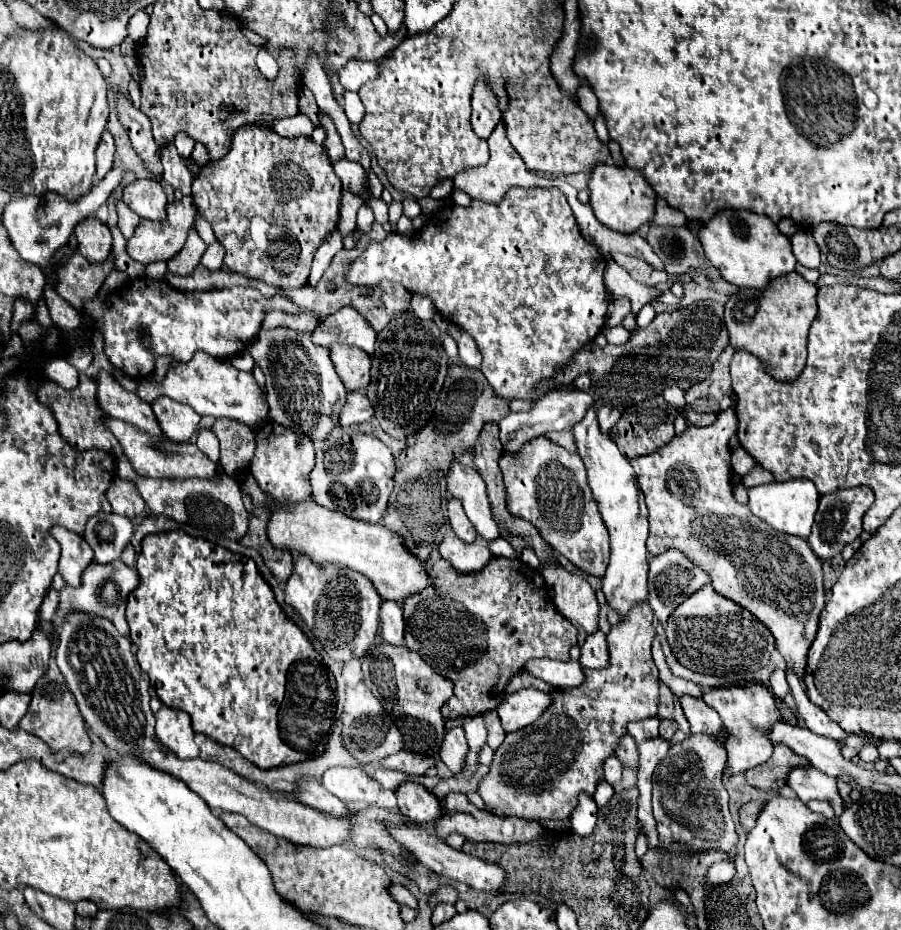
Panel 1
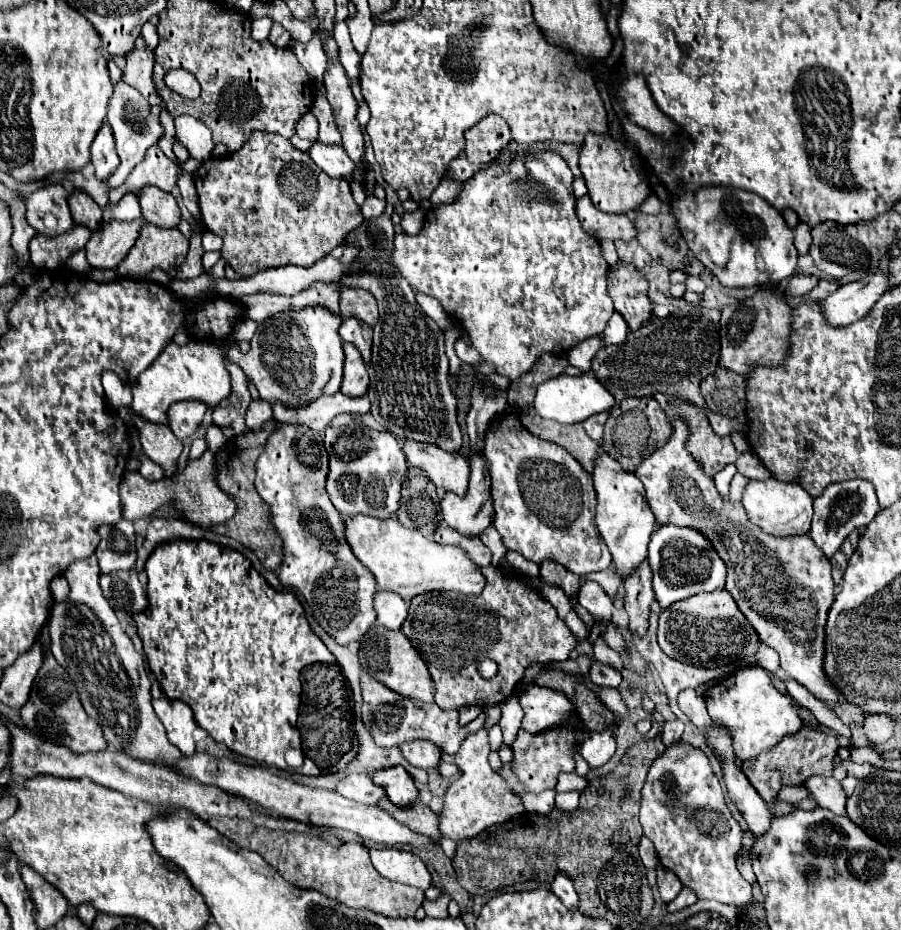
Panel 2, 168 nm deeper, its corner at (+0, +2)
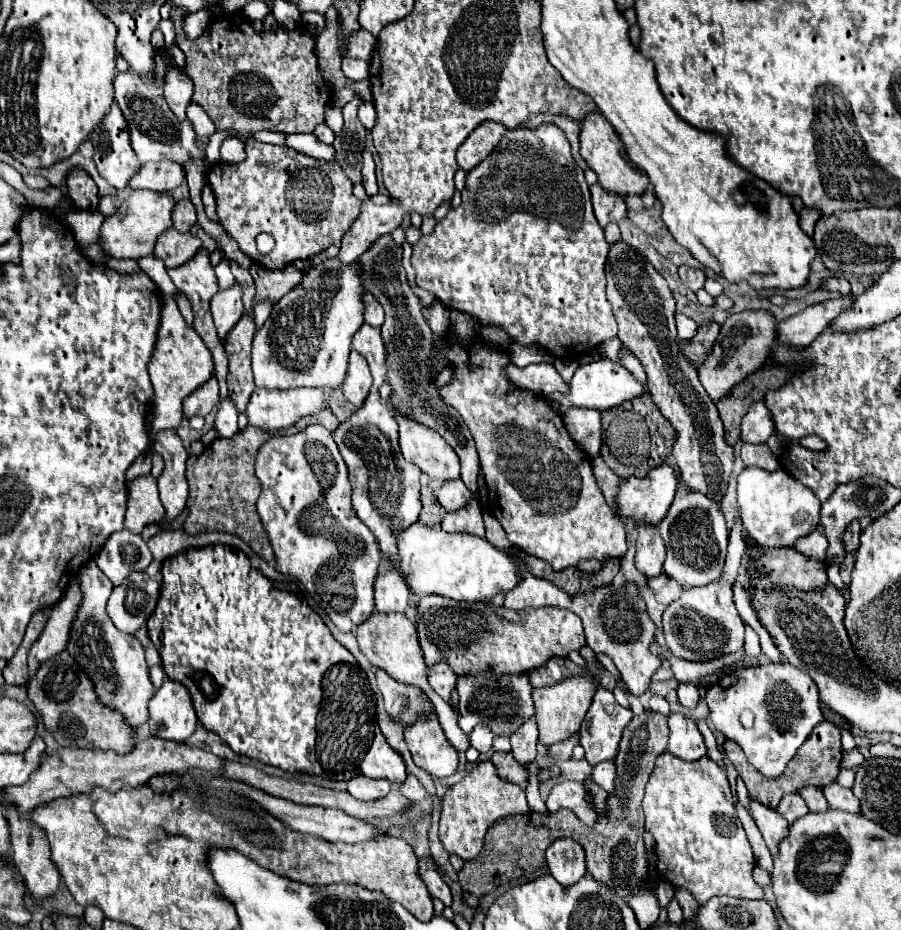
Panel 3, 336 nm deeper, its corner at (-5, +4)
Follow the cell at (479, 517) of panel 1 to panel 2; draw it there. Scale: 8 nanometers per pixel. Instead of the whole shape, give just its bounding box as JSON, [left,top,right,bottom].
[403,440,469,494]

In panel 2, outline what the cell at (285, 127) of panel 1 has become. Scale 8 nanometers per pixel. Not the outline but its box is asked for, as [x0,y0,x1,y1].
[297,112,319,142]

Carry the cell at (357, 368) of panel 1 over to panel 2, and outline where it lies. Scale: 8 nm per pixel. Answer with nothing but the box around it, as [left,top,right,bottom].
[341,342,369,398]

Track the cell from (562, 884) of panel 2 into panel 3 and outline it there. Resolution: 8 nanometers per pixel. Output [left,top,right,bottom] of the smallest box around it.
[546,838,586,886]

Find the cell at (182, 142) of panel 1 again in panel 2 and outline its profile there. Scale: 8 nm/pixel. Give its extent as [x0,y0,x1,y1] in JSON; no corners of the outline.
[175,116,213,162]

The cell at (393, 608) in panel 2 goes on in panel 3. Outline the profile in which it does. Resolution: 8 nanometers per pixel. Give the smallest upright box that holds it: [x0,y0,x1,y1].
[374,570,408,612]

